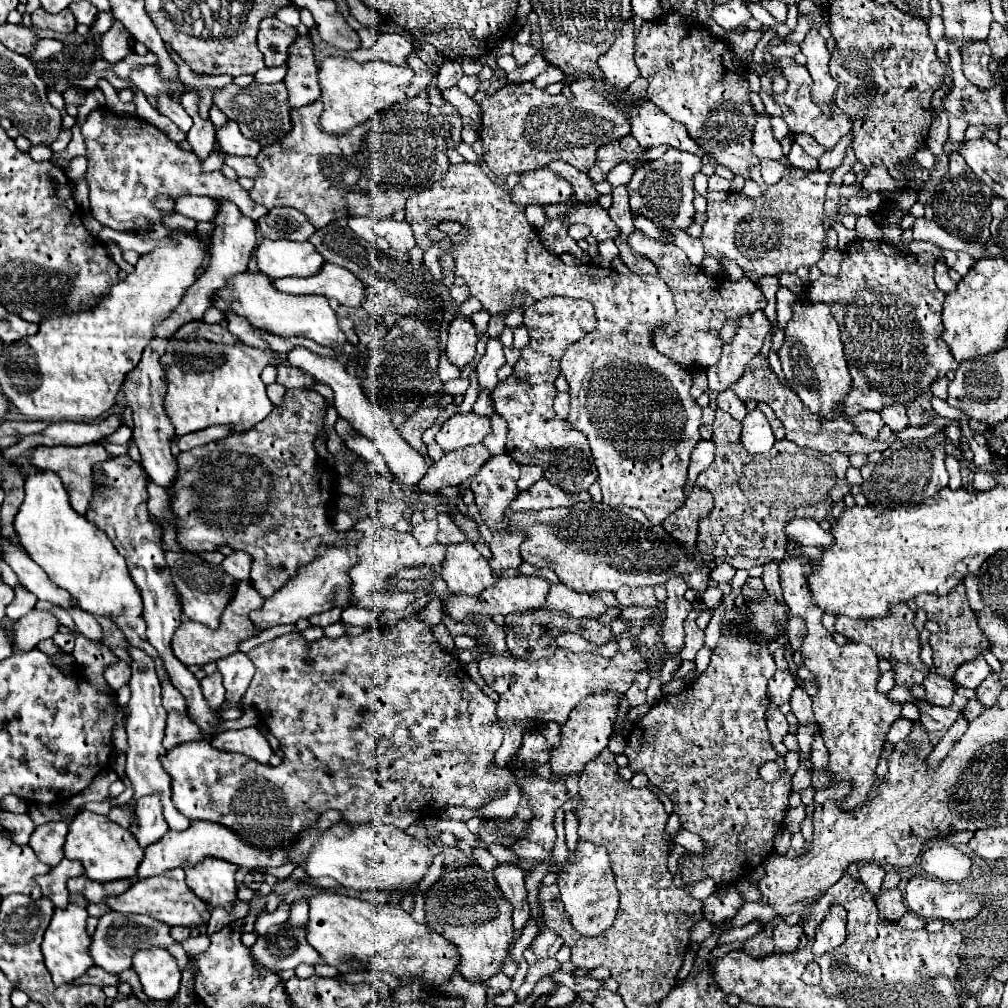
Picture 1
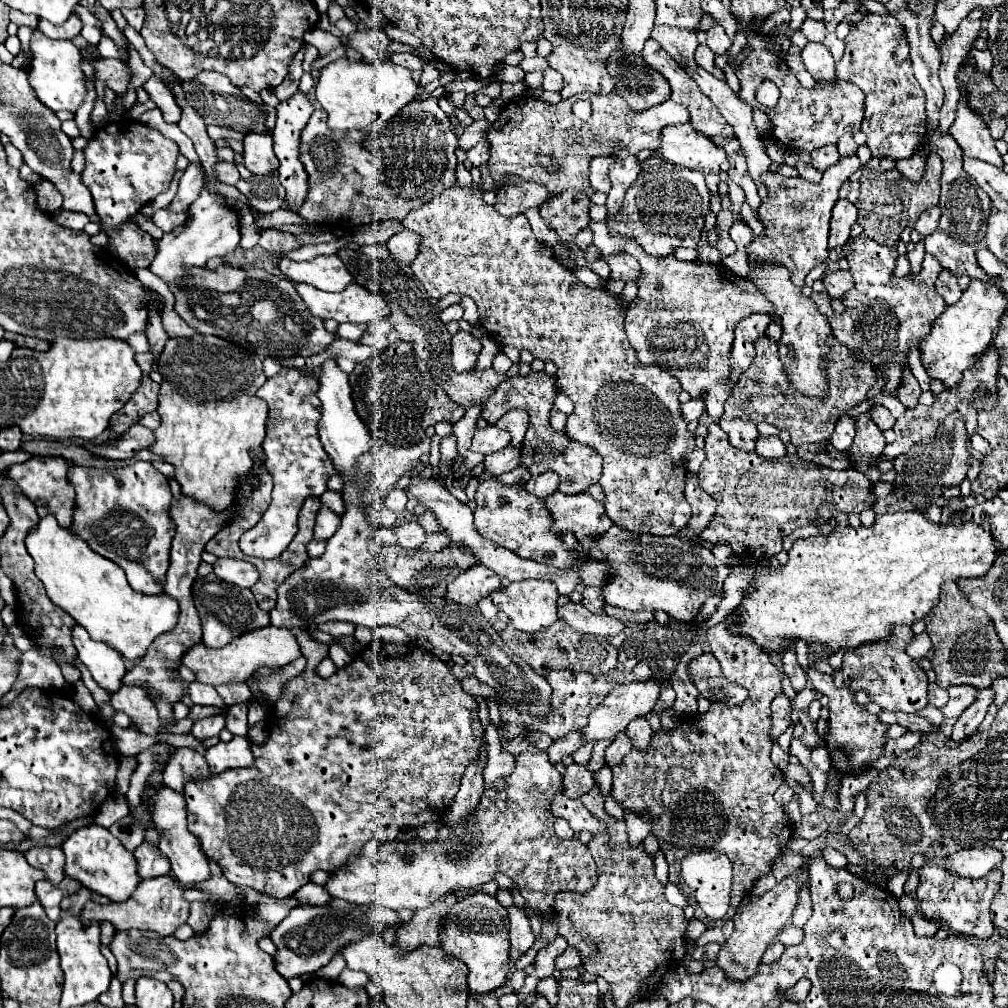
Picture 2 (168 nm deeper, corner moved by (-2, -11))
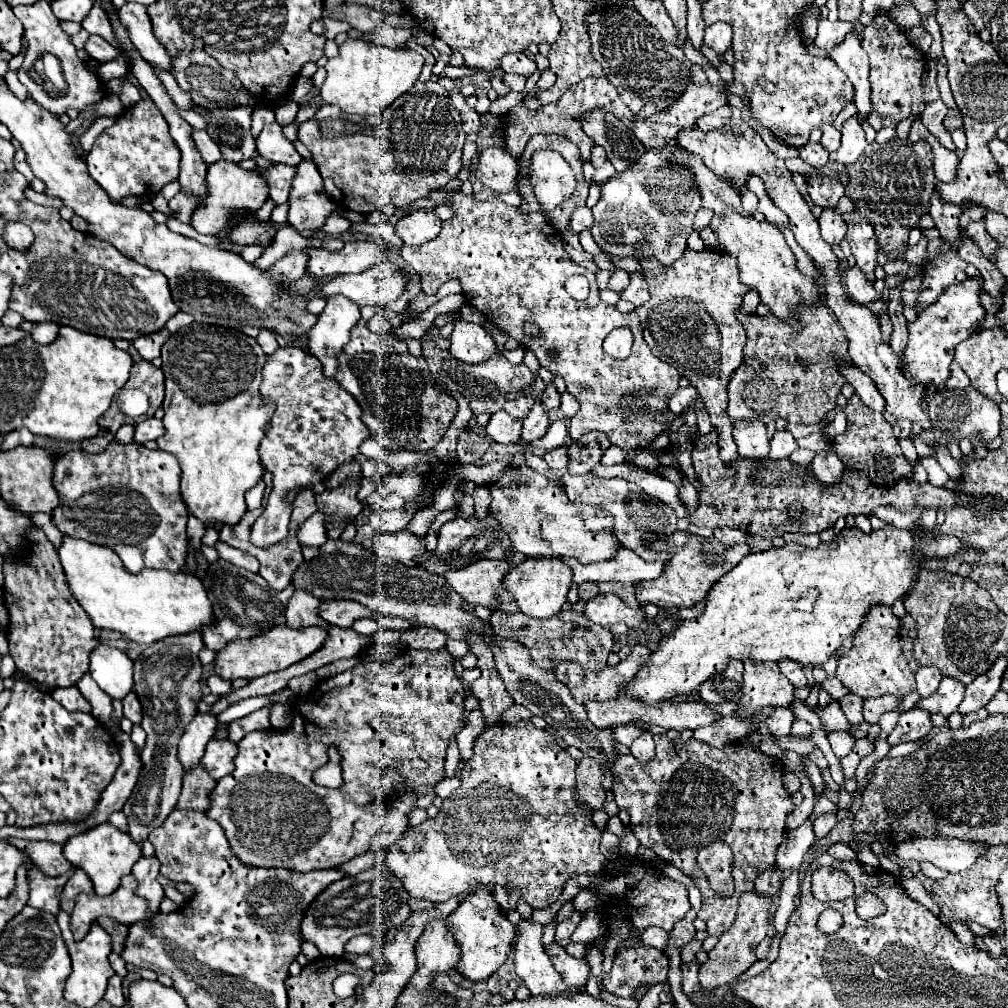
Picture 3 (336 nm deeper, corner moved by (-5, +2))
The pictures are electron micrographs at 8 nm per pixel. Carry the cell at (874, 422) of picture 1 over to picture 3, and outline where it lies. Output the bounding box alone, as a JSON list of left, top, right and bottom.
[833,394,913,484]

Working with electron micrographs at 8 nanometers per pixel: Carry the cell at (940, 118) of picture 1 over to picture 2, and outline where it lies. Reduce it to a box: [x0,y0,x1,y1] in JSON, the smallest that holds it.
[938,9,984,131]

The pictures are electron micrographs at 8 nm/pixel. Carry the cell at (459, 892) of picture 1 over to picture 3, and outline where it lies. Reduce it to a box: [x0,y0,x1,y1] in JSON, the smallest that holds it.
[445,888,515,982]

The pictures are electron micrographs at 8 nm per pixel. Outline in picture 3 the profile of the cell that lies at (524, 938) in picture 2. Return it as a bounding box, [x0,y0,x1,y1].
[513,918,571,996]

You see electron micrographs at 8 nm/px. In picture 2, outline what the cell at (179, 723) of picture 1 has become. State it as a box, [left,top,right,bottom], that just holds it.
[164,749,210,793]

